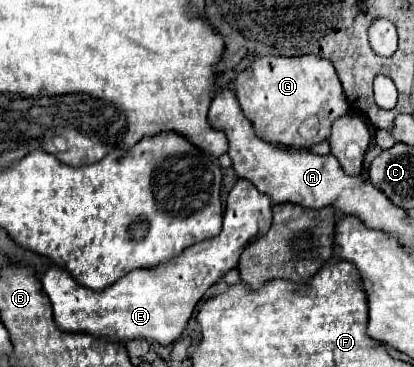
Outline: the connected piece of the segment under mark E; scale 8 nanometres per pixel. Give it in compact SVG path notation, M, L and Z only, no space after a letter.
M240 179L226 201L226 211L222 219L222 231L204 243L184 249L180 255L172 257L150 269L132 269L126 277L102 291L92 291L78 285L64 269L50 267L42 285L50 297L54 309L54 321L64 331L82 331L94 337L108 339L152 339L160 345L170 345L188 327L192 311L202 295L230 269L238 267L242 249L258 235L258 219L272 211L272 201L268 195L252 187L250 181Z

